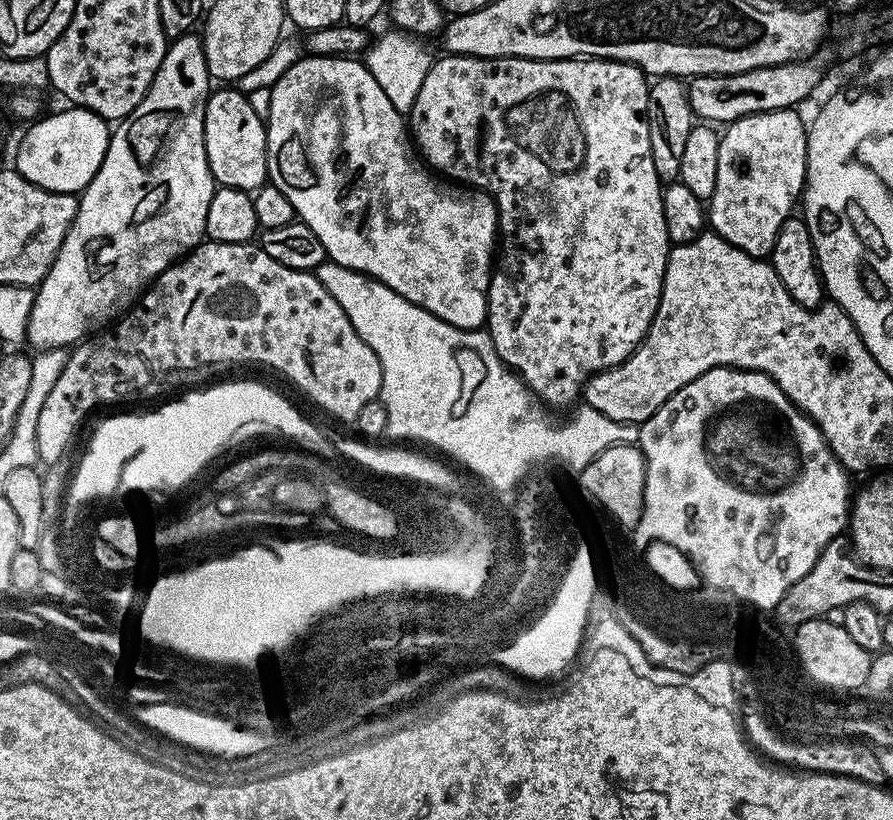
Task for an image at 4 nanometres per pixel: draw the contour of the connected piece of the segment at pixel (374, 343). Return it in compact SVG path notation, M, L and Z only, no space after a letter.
M325 262L315 269L314 274L326 286L338 306L346 310L354 330L358 330L366 346L370 346L380 360L382 386L379 399L386 406L389 437L397 436L400 442L425 440L428 446L444 444L444 448L452 448L456 456L468 460L468 465L475 468L478 475L488 476L488 480L494 482L507 482L512 469L532 466L536 458L551 456L567 458L575 465L581 462L588 464L610 446L636 444L639 441L637 425L614 422L614 418L606 418L606 414L598 414L598 410L587 406L577 407L577 412L565 424L555 424L543 407L536 408L537 401L530 398L530 391L520 377L511 368L504 367L487 331L450 326L414 302L402 298L380 281L341 264Z

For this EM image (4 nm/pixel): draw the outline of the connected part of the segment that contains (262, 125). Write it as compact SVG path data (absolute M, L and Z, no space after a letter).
M220 86L211 93L204 108L204 145L213 181L221 188L237 188L252 194L268 180L268 129L263 115L256 113L253 102L236 86Z

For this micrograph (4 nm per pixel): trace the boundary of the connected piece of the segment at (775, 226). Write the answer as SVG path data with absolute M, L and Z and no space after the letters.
M792 108L752 113L733 120L723 129L718 146L718 182L710 201L710 228L726 242L751 256L771 257L774 238L788 216L793 215L808 178L808 129L806 120Z

